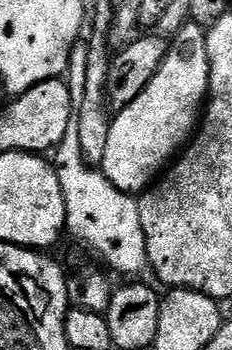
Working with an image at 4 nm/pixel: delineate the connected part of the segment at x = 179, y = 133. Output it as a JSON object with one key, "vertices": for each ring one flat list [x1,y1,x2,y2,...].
{"vertices":[[185,24,171,39,166,60,162,60,154,80,146,84,134,104,122,108,111,119,102,172,114,188,124,194,139,195,149,189,161,171,187,147,202,118,209,76,205,27]]}

